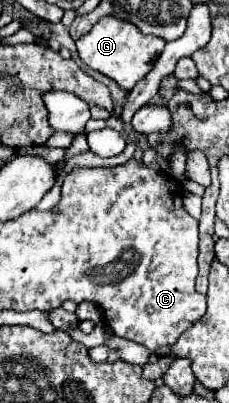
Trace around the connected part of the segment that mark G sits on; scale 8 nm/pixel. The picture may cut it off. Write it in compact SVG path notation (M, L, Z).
M106 16L82 40L76 40L78 56L82 58L82 62L102 72L104 76L112 78L124 90L132 90L134 84L152 70L154 58L158 58L158 54L164 50L164 44L166 44L166 40L158 36L146 36L142 32L140 32L140 42L134 42L132 28L134 26L130 22L122 22L118 18Z

